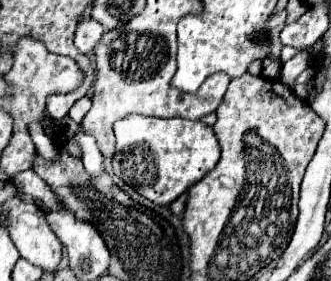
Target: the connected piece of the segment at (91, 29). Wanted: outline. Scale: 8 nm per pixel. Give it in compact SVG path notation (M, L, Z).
M84 17L80 21L80 27L76 29L76 47L84 53L84 55L92 55L96 45L100 43L104 33L104 27L100 27L100 23L96 23L92 17Z

